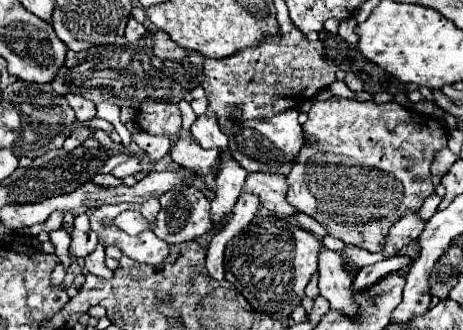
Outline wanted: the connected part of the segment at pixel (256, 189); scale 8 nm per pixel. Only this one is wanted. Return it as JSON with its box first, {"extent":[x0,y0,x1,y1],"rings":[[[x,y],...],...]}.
{"extent":[243,172,299,216],"rings":[[[261,172],[249,174],[243,188],[243,192],[253,192],[255,196],[259,196],[263,208],[283,216],[293,216],[299,210],[287,202],[287,190],[289,190],[289,184],[285,176],[269,176]]]}

